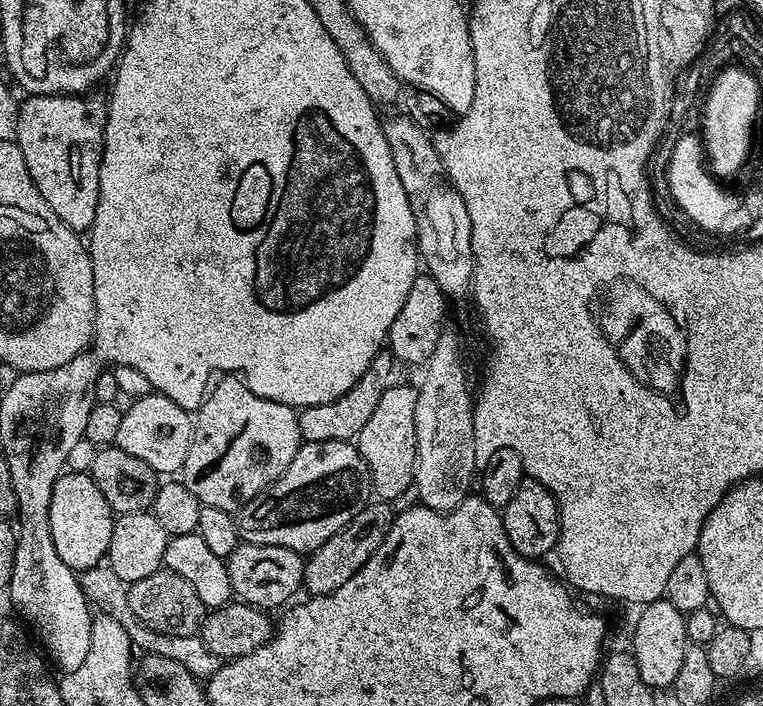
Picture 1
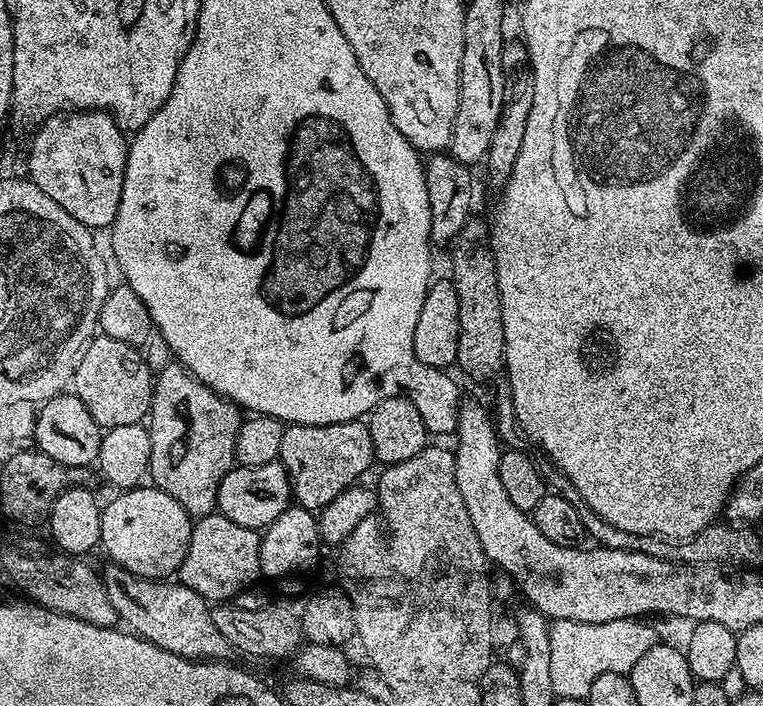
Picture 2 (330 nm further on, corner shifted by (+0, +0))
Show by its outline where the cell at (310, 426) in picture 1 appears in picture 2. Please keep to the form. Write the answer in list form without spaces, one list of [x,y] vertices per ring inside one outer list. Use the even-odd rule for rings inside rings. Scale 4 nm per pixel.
[[[363,419],[337,424],[289,424],[282,434],[279,463],[292,481],[292,500],[307,512],[316,514],[338,494],[353,487],[356,480],[374,464],[374,442]]]

